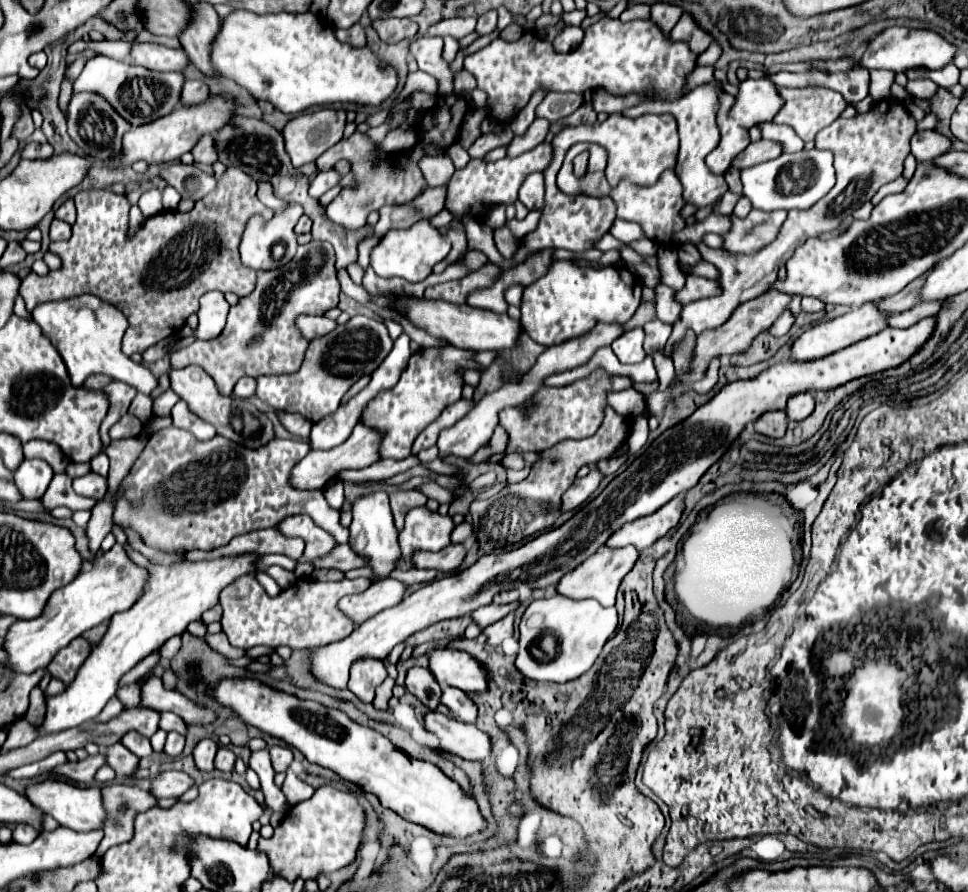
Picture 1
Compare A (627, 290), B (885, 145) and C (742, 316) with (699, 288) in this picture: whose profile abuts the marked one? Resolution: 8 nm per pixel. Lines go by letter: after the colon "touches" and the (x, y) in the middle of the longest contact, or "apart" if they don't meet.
A: apart
B: touches (708, 297)
C: apart

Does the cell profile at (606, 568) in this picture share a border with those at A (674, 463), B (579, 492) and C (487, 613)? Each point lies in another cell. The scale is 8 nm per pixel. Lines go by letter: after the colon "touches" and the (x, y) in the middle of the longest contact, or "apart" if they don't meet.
A: touches (579, 563)
B: apart
C: apart

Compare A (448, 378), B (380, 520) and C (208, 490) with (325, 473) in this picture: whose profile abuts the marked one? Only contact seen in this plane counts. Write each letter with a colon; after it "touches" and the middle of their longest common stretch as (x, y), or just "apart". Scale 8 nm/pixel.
A: touches (380, 433)
B: apart
C: touches (292, 473)

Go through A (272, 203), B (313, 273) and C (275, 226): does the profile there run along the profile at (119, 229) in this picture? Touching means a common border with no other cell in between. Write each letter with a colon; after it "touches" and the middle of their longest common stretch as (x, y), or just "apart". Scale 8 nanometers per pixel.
A: touches (261, 201)
B: touches (254, 288)
C: touches (241, 235)

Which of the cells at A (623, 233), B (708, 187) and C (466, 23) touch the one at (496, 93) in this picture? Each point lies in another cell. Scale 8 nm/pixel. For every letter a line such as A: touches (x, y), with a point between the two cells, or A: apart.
A: apart
B: touches (668, 101)
C: apart

